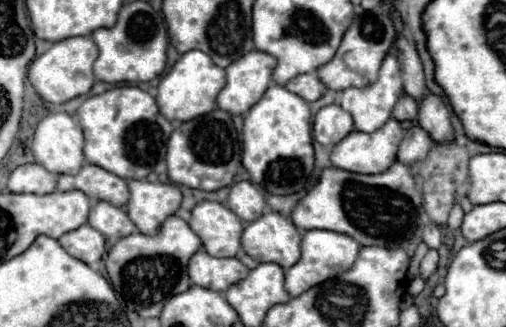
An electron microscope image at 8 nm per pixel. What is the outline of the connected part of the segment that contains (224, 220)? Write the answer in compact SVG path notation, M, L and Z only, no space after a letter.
M200 202L192 210L190 228L200 236L208 254L216 258L232 258L240 250L244 224L232 210L218 202Z

